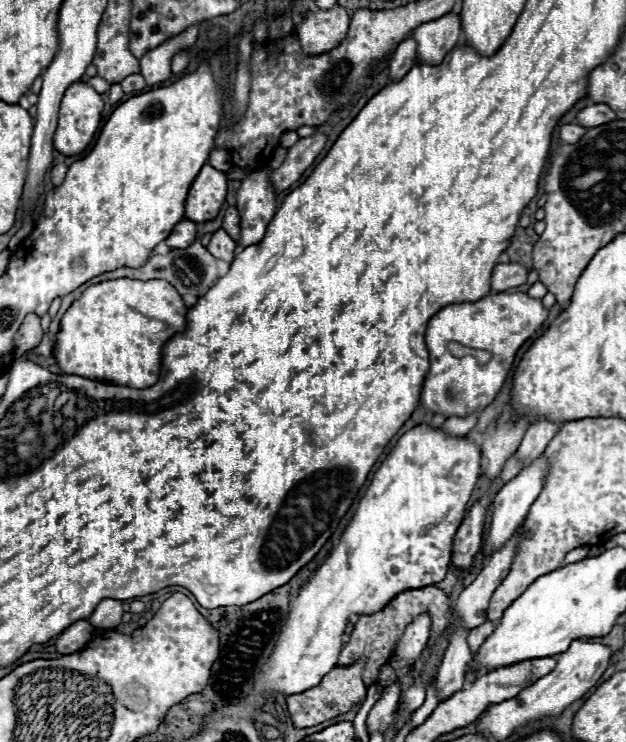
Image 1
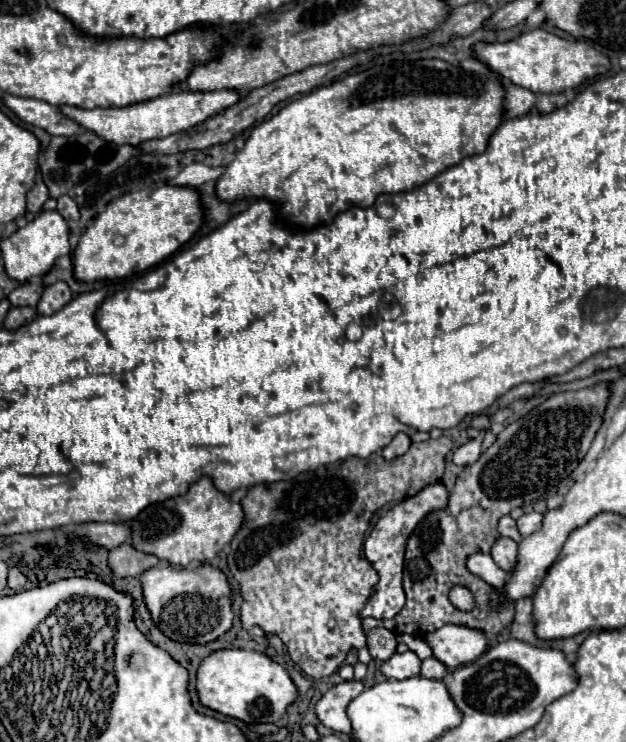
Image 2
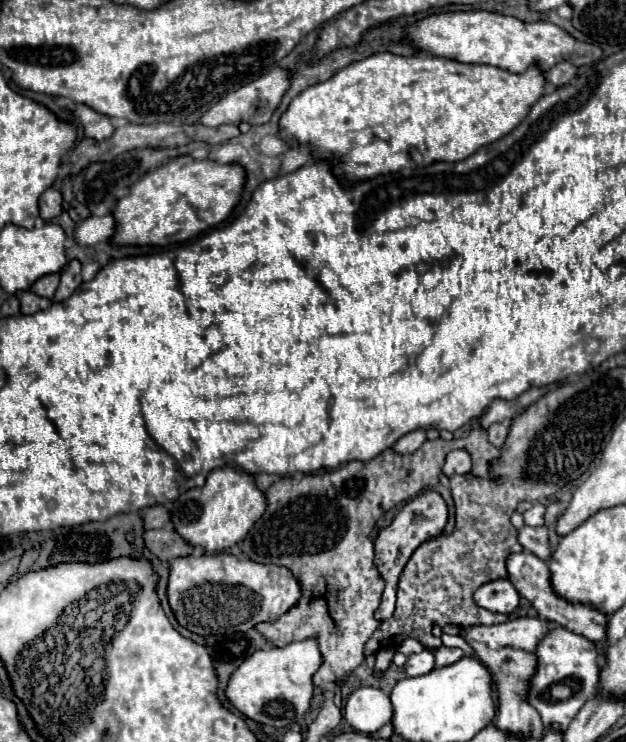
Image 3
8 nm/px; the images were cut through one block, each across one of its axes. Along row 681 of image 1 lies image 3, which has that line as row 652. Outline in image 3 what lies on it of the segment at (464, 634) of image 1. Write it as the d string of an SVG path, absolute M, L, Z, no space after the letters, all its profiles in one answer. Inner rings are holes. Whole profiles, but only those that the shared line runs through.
M442 646L442 648L438 648L434 652L434 656L436 656L436 666L442 668L442 666L458 662L464 656L464 652L460 648L446 648L446 646Z

